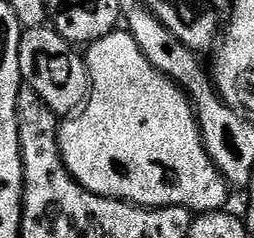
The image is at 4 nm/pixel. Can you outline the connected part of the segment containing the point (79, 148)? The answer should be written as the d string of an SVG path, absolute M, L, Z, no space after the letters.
M117 28L112 33L91 43L86 50L86 61L90 83L88 101L84 103L79 112L73 113L67 120L61 121L58 126L60 157L63 158L64 166L72 174L72 177L92 194L97 194L99 198L119 198L122 202L130 202L145 208L181 206L197 215L223 211L227 207L224 205L228 202L230 187L228 181L214 164L214 160L208 155L208 150L204 146L204 138L200 135L200 121L197 120L196 111L193 110L191 102L188 101L184 89L177 82L172 82L158 68L154 68L154 64L150 64L150 60L146 60L146 56L142 56L142 48L138 48L134 36L124 28Z

